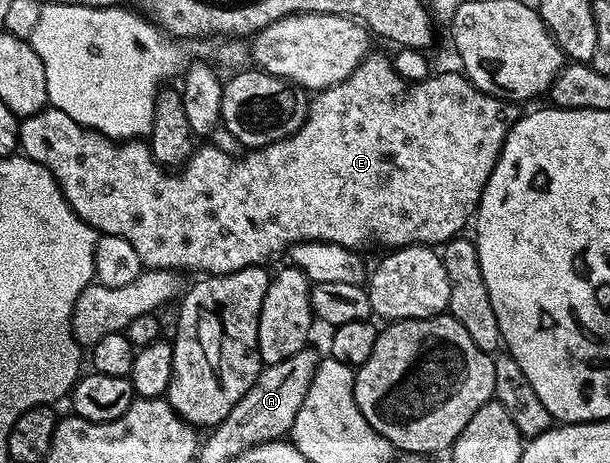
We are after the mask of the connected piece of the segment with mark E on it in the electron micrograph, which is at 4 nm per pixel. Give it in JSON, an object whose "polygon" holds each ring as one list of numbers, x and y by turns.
{"polygon":[[370,54,361,61,356,70,343,82,330,88,320,89,317,96,308,101,309,112,305,121,295,135,269,144,265,148,255,148,246,151,245,157,232,156,221,148,198,147,192,153,180,170,166,170,153,157,148,143,134,138,124,142,109,139,102,132,94,132,92,128,85,128,75,118,63,114,63,110,46,106,40,112,24,117,17,126,17,143,20,151,36,164,42,164,52,176,57,179,57,185,65,195,75,215,87,222,98,233,106,236,122,236,135,246,135,254,139,254,142,265,146,269,167,268,182,270,190,268,197,274,210,276,226,276,244,268,256,268,268,265,272,256,286,251,289,245,297,244,300,240,326,240,352,250,360,249,360,244,391,244,389,246,428,245,441,246,446,240,454,239,457,232,465,223,470,223,471,217,477,211,482,190,493,173,498,158,501,156,502,146,509,135,509,129,518,119,519,111,507,104,504,99,490,96,474,87,464,73,454,72,434,73,419,83,411,84,402,80,399,73,393,68,392,59,388,55,376,56]]}

